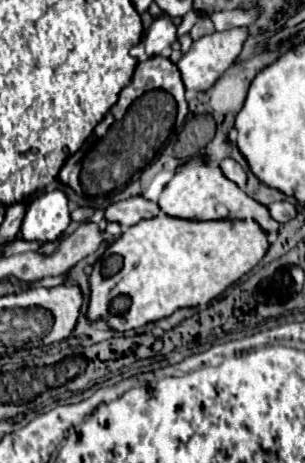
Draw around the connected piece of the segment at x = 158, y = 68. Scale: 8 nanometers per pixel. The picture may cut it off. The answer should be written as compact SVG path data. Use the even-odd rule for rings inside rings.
M156 56L150 58L146 62L140 62L130 86L126 86L120 92L118 102L110 108L108 116L94 128L92 136L104 136L110 128L110 124L118 118L122 118L126 114L126 110L130 108L130 104L140 98L142 94L150 92L150 90L166 90L174 96L176 100L176 126L180 128L188 116L188 102L184 98L184 84L180 80L180 72L178 68L164 56Z

